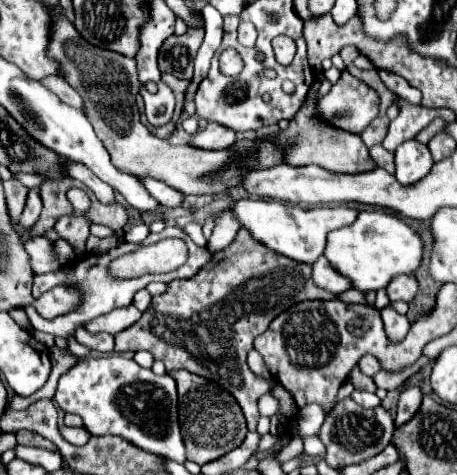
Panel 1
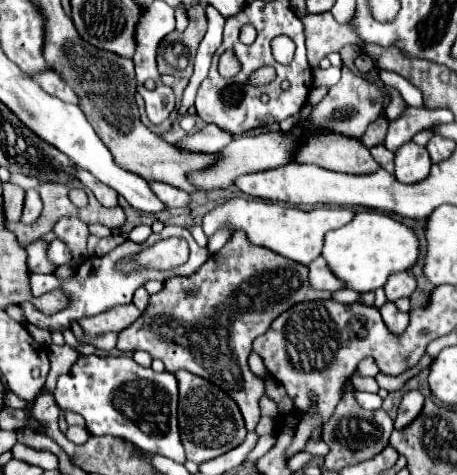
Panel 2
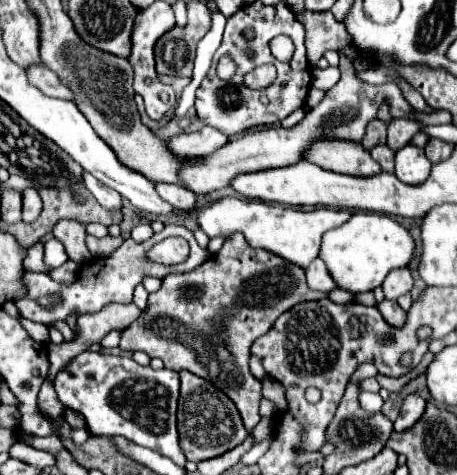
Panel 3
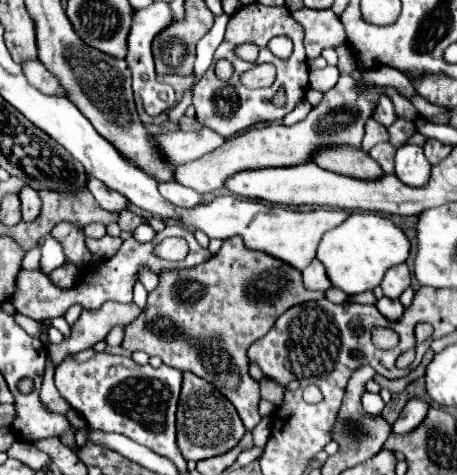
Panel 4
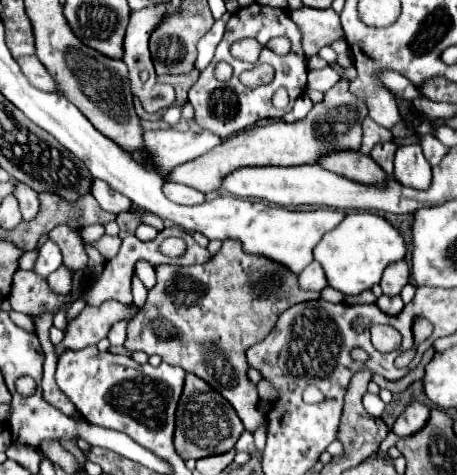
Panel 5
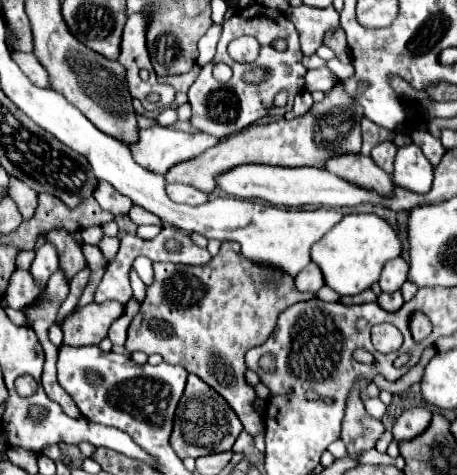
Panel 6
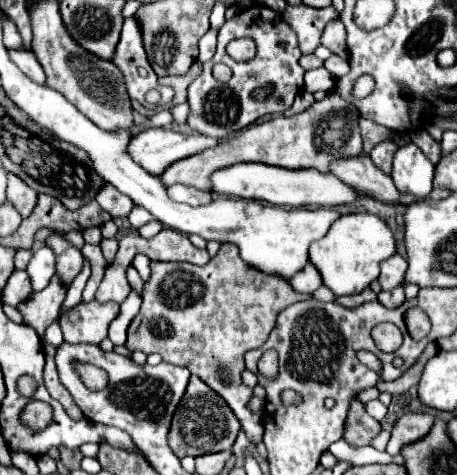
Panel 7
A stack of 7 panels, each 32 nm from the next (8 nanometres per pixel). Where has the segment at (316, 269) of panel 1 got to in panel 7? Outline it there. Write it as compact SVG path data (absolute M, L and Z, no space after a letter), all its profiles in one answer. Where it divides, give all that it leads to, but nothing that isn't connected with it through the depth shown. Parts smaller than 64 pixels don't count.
M306 264L288 282L290 282L290 286L296 292L308 292L308 294L312 294L320 286L320 274L316 274L316 268L312 268L312 264Z

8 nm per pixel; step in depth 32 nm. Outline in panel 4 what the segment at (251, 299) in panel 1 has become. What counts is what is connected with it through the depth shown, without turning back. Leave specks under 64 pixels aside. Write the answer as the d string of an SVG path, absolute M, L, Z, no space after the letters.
M238 238L224 240L220 252L214 254L204 264L198 264L194 268L184 268L184 270L162 270L158 278L160 278L158 288L148 294L146 308L140 312L140 316L134 322L126 326L122 348L130 352L142 350L148 356L160 356L164 364L172 368L180 368L184 372L192 372L208 380L216 390L220 390L234 404L246 430L252 432L262 420L262 416L258 412L260 390L258 390L258 382L254 382L248 374L246 350L256 340L264 338L270 332L270 328L274 326L274 322L284 310L300 302L320 300L322 292L306 290L300 284L300 272L288 268L286 264L280 264L280 260L272 260L270 256L264 256L262 252L248 252L244 248L244 242L240 242Z

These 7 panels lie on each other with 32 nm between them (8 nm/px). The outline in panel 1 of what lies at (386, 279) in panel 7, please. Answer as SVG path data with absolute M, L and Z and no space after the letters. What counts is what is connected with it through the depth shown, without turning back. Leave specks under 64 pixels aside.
M408 274L394 276L392 282L386 286L386 292L388 292L390 300L410 302L416 296L416 290L418 290L418 282L416 282L414 276L408 276Z

